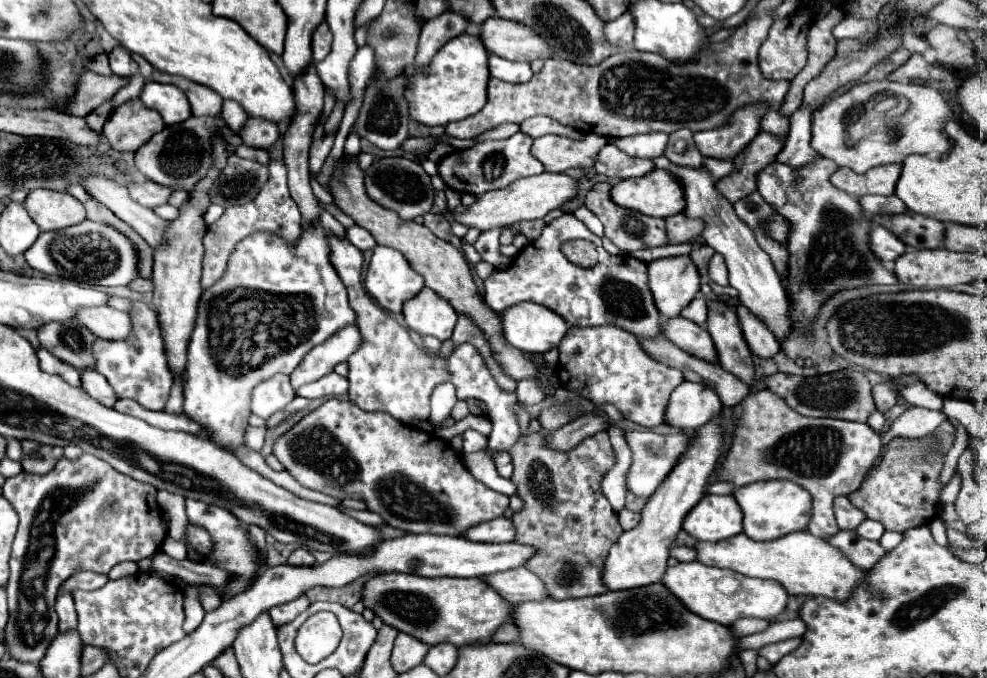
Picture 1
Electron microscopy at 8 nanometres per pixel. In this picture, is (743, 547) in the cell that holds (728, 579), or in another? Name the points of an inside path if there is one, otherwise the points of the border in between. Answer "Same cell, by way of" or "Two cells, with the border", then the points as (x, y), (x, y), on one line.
Two cells, with the border (696, 561), (706, 566), (734, 570), (738, 574), (752, 578), (773, 580), (781, 584), (789, 595)

